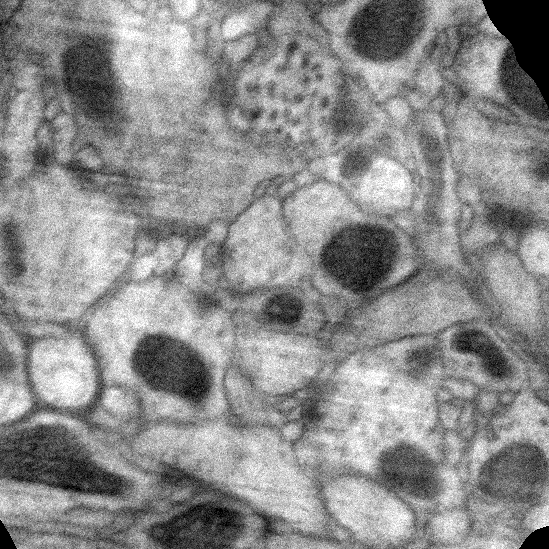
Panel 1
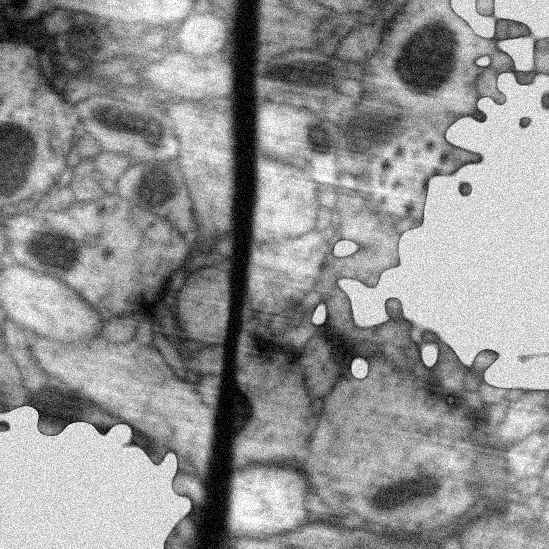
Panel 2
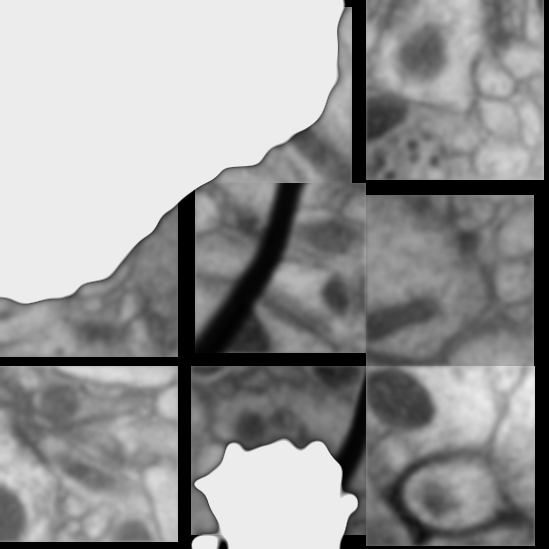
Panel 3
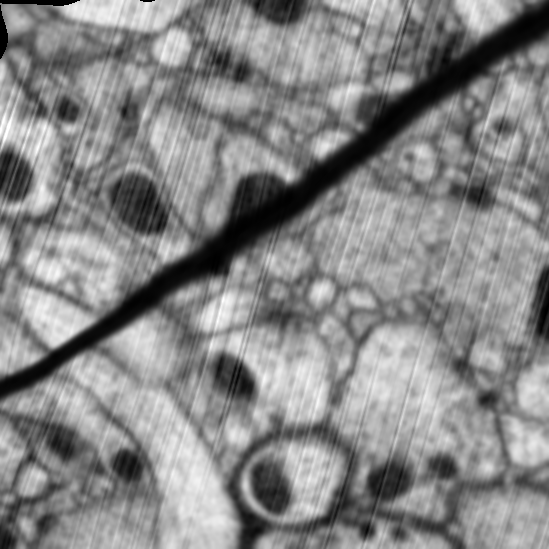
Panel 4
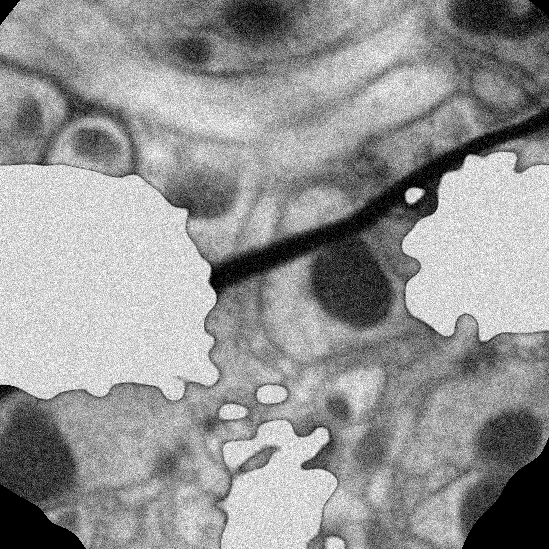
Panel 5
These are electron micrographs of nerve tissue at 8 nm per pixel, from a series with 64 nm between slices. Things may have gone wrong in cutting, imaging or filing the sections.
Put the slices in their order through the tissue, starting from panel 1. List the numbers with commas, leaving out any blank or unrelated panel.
1, 2, 3, 5, 4

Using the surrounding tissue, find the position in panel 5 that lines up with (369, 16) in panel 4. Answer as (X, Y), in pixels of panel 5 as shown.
(436, 503)

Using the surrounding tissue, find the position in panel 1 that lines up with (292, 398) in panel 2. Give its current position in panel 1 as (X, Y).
(140, 296)

